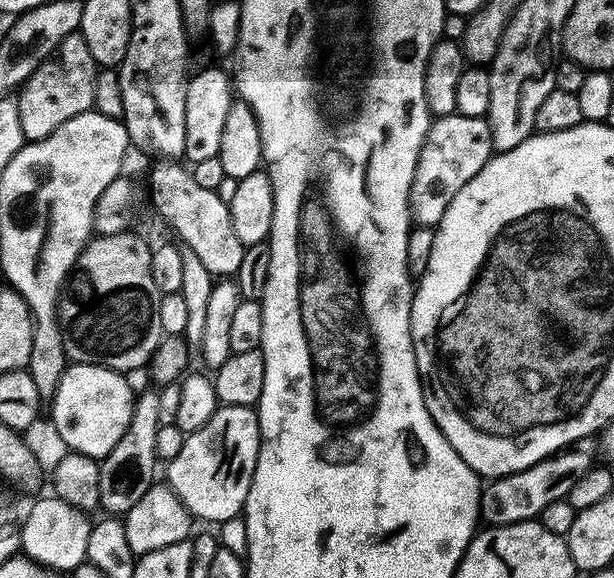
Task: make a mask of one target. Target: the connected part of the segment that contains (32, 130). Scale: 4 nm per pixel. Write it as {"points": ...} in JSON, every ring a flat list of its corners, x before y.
{"points":[[81,33,66,35,53,54,42,60,27,76,17,95,23,138,27,141,44,139,53,129,65,125,73,117,92,110,95,105,97,64]]}

